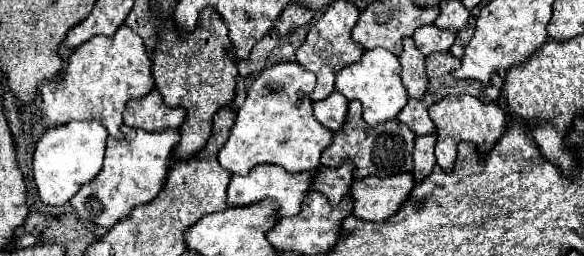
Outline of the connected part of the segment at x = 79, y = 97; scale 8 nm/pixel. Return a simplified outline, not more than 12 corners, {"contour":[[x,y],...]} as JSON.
{"contour":[[127,24],[77,46],[43,86],[43,122],[97,120],[121,138],[151,60]]}

